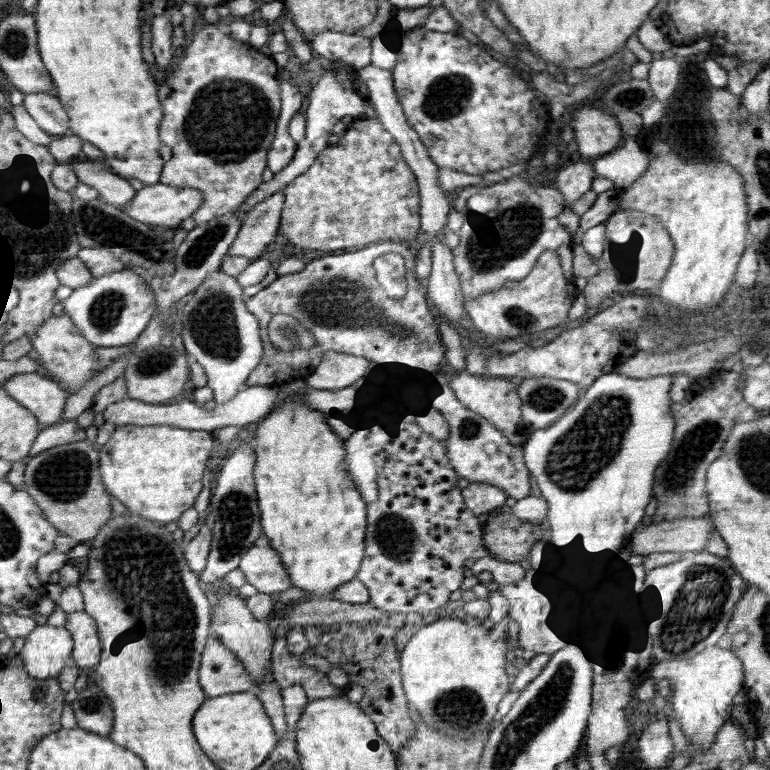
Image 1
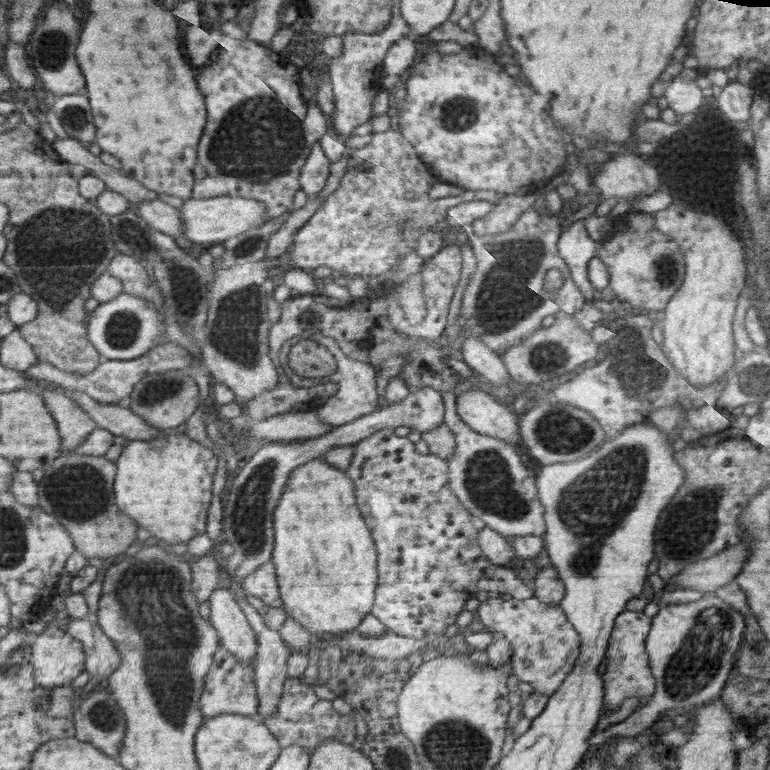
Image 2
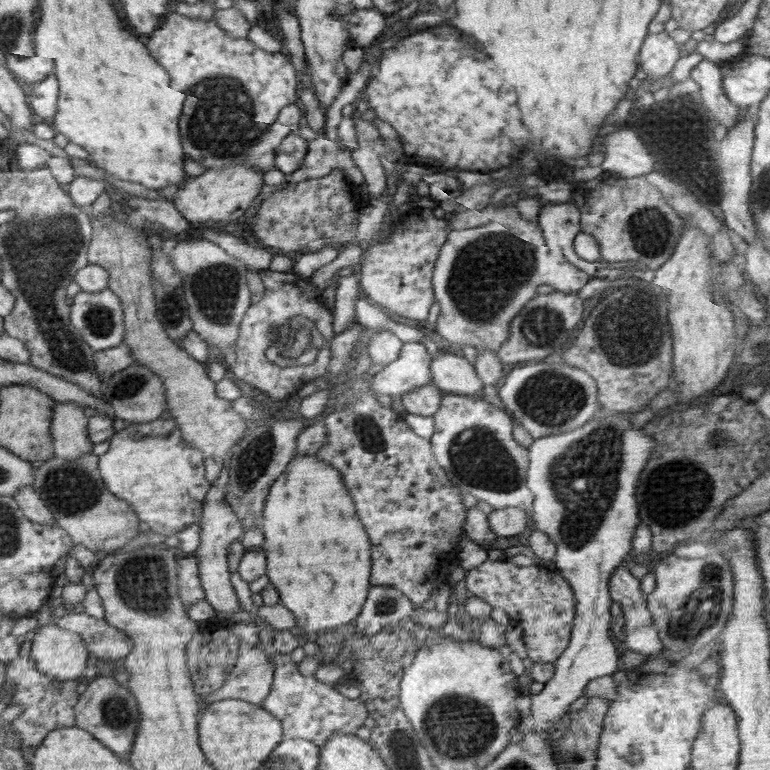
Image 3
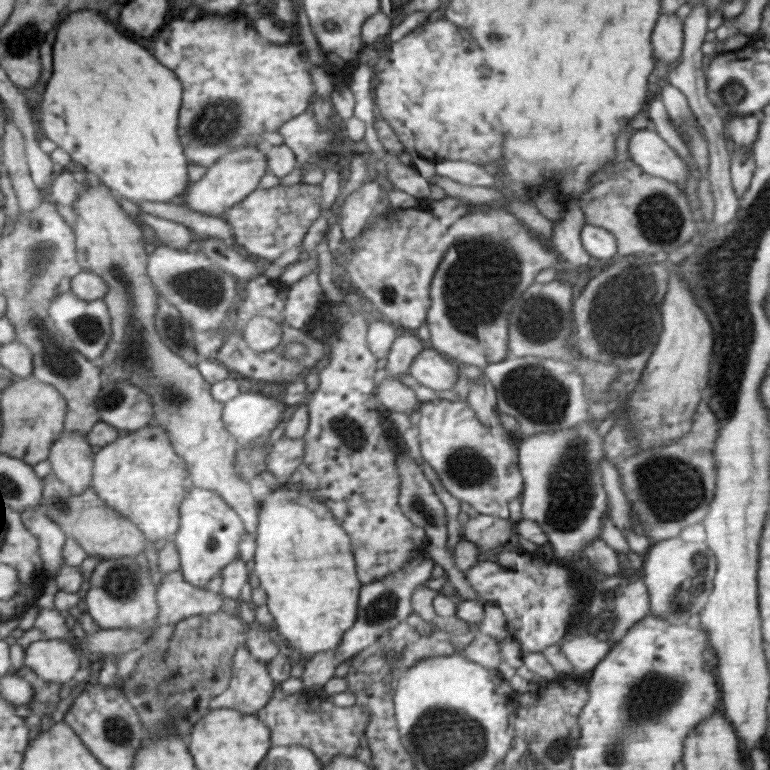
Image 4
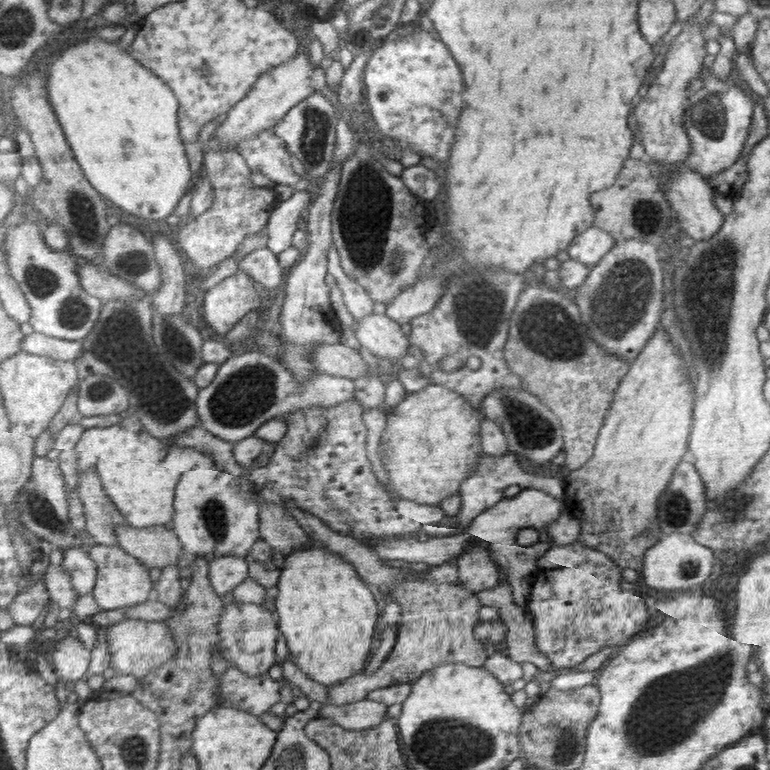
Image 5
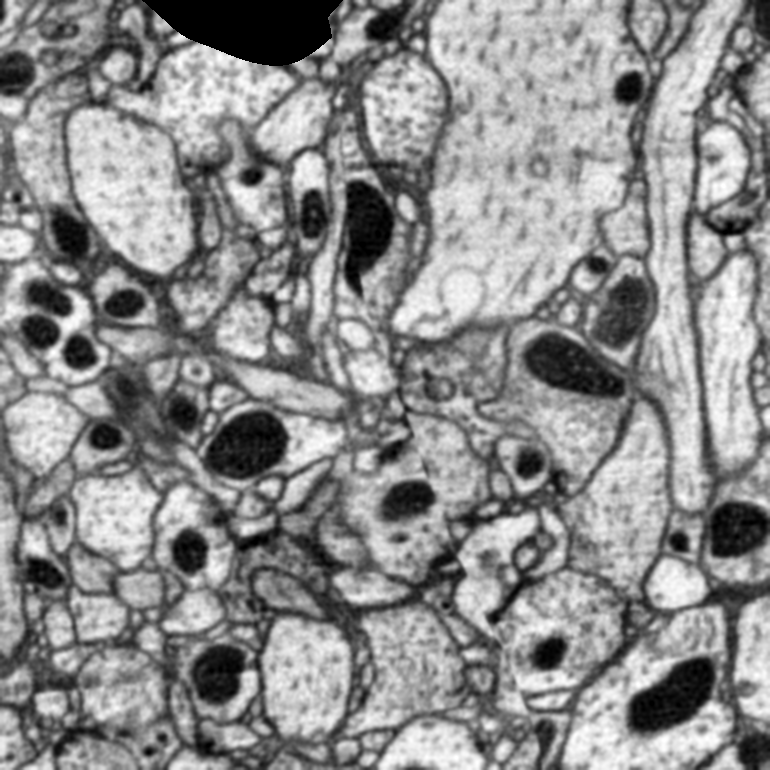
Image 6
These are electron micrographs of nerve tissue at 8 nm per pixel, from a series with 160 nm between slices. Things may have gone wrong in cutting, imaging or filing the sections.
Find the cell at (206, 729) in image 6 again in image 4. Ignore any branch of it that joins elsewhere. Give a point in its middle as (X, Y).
(252, 689)

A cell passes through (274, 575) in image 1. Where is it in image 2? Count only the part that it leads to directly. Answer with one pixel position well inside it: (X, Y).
(263, 584)

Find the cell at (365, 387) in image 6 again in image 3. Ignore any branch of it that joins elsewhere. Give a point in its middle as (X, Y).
(452, 374)

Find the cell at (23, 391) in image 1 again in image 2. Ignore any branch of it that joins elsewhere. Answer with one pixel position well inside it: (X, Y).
(75, 427)

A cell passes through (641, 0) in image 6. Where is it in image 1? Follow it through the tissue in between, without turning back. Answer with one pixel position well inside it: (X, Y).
(663, 76)

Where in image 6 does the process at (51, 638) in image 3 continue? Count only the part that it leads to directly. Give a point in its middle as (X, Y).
(50, 703)

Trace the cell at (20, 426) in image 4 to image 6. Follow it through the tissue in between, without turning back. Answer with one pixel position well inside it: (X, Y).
(40, 429)

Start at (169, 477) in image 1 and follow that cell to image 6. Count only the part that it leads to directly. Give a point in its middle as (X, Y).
(115, 514)

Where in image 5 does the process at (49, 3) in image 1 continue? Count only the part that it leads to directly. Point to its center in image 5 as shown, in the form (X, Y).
(122, 120)

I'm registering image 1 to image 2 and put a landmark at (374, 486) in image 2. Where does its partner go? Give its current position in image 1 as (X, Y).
(357, 459)

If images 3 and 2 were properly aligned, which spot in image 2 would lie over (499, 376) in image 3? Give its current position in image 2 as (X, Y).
(511, 407)

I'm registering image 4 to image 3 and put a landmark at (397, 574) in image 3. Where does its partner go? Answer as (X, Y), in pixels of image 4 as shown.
(390, 580)

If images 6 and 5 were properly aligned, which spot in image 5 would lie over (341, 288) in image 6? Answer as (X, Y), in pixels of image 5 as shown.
(335, 239)

